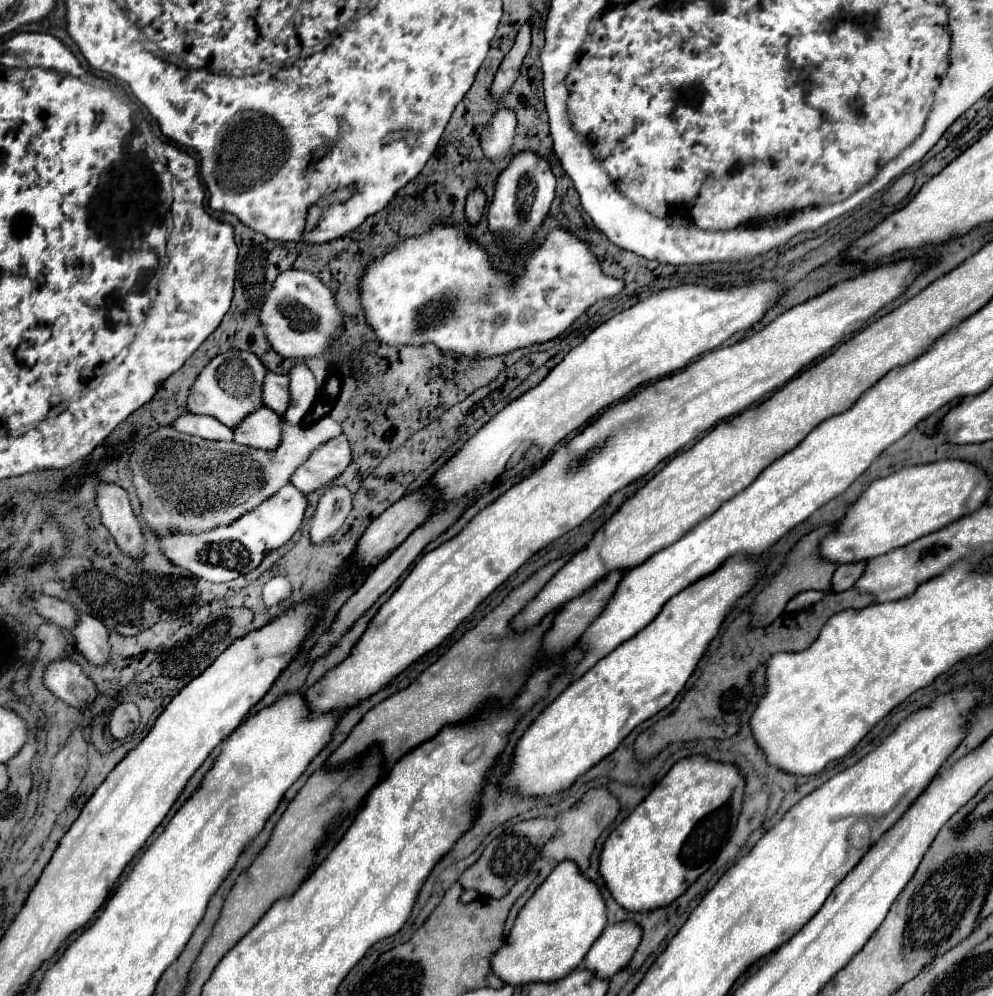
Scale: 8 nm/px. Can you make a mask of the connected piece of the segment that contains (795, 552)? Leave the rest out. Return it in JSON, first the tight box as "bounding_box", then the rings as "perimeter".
{"bounding_box":[750,525,838,627],"perimeter":[[[836,525],[818,527],[816,531],[812,531],[810,535],[802,537],[802,539],[798,541],[798,545],[796,545],[796,547],[792,549],[792,553],[788,555],[788,563],[776,573],[776,577],[768,583],[768,587],[766,587],[762,593],[758,593],[754,605],[750,607],[750,611],[752,611],[752,625],[756,625],[756,627],[768,627],[778,615],[782,615],[786,603],[788,603],[794,595],[798,595],[798,593],[802,593],[802,591],[810,591],[810,589],[812,589],[812,591],[828,591],[828,589],[830,589],[832,573],[836,571],[838,565],[820,557],[820,543],[822,543],[822,539],[824,539],[834,527],[836,527]]]}

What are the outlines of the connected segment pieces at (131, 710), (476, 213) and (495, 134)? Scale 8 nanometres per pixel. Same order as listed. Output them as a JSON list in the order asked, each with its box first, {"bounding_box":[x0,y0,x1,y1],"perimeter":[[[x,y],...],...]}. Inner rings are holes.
[{"bounding_box":[110,703,140,739],"perimeter":[[[120,703],[110,717],[110,733],[116,739],[126,739],[140,725],[140,711],[134,703]]]},{"bounding_box":[466,189,486,225],"perimeter":[[[476,189],[468,195],[468,199],[466,199],[466,221],[468,221],[468,225],[480,223],[484,205],[486,205],[486,195],[480,189]]]},{"bounding_box":[480,109,516,161],"perimeter":[[[500,109],[490,125],[482,131],[480,143],[482,151],[490,161],[502,161],[514,143],[514,129],[516,129],[516,115],[510,109]]]}]

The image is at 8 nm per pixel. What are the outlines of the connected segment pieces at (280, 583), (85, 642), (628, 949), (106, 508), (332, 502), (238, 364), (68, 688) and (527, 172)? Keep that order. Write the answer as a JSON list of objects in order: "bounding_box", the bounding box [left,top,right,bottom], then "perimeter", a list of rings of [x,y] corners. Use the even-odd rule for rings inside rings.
[{"bounding_box":[262,577,292,607],"perimeter":[[[274,577],[274,587],[264,587],[262,595],[264,595],[266,607],[278,605],[278,603],[286,601],[292,595],[290,581],[286,581],[286,577]]]},{"bounding_box":[70,613,110,665],"perimeter":[[[80,613],[80,623],[70,631],[76,639],[76,649],[92,663],[92,665],[108,665],[110,663],[110,645],[108,645],[108,629],[94,617]]]},{"bounding_box":[584,921,642,979],"perimeter":[[[620,921],[608,925],[588,951],[584,965],[592,973],[596,971],[600,979],[610,979],[616,971],[628,965],[640,941],[642,927],[638,927],[636,921]]]},{"bounding_box":[98,485,144,559],"perimeter":[[[100,485],[98,487],[98,509],[102,513],[102,523],[110,529],[116,545],[130,559],[140,559],[144,555],[144,529],[134,515],[128,493],[118,485]]]},{"bounding_box":[310,487,352,545],"perimeter":[[[330,487],[322,495],[316,515],[312,517],[312,527],[310,527],[312,541],[318,545],[330,539],[344,525],[350,509],[352,509],[350,491],[346,487]]]},{"bounding_box":[188,351,266,427],"perimeter":[[[226,351],[214,357],[198,375],[188,397],[188,411],[198,415],[210,415],[228,427],[238,427],[250,411],[264,407],[262,403],[262,379],[266,377],[266,367],[250,351]]]},{"bounding_box":[44,659,98,707],"perimeter":[[[72,659],[54,661],[44,673],[46,687],[72,707],[90,707],[98,697],[96,683]]]},{"bounding_box":[488,151,556,253],"perimeter":[[[530,151],[518,153],[508,165],[508,169],[500,173],[494,201],[488,213],[488,223],[492,235],[498,235],[500,239],[506,241],[506,253],[522,251],[534,239],[554,201],[554,189],[556,189],[556,177],[552,175],[548,161]]]}]

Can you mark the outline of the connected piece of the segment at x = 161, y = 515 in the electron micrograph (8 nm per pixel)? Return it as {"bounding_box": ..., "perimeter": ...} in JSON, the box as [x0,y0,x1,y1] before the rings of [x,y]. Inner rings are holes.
{"bounding_box":[130,417,342,535],"perimeter":[[[322,417],[312,427],[300,427],[284,423],[284,439],[276,451],[260,451],[242,445],[230,445],[226,441],[206,441],[194,435],[178,433],[172,427],[162,427],[156,433],[148,435],[138,443],[138,451],[130,457],[130,469],[134,475],[134,485],[138,491],[138,499],[142,503],[142,515],[148,525],[160,533],[192,533],[200,535],[202,531],[212,531],[214,527],[222,527],[226,523],[234,523],[252,507],[258,507],[262,501],[270,499],[278,489],[290,483],[290,475],[310,457],[314,449],[330,439],[342,435],[342,425],[338,425],[332,417]]]}

